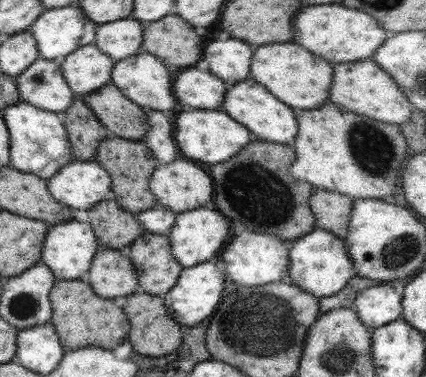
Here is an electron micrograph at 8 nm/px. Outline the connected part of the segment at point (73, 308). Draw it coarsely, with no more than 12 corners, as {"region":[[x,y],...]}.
{"region":[[54,280],[51,323],[64,350],[126,338],[128,320],[88,284]]}

